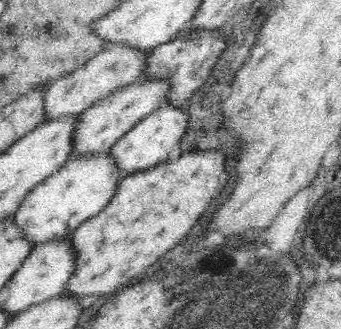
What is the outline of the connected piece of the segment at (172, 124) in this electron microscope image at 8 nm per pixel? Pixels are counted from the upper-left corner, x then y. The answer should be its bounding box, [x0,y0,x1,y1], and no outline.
[108,104,193,175]

